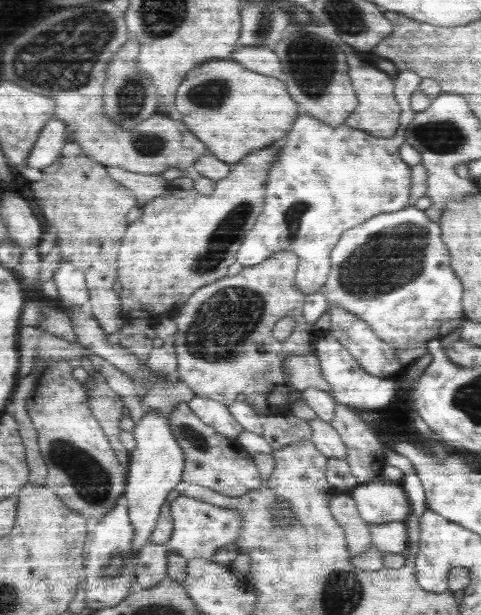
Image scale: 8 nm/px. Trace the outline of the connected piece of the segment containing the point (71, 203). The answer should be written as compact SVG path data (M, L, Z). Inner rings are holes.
M82 155L80 157L62 156L52 166L44 168L42 173L42 179L31 185L32 197L40 205L46 223L57 233L56 246L61 253L62 260L73 262L86 273L85 279L89 284L91 295L87 308L106 335L115 339L116 333L124 326L123 317L120 317L121 299L118 299L118 295L114 291L114 283L118 277L116 275L116 253L118 253L118 247L124 243L124 233L128 231L126 215L130 209L134 209L138 205L137 198L129 188L112 178L105 164Z

